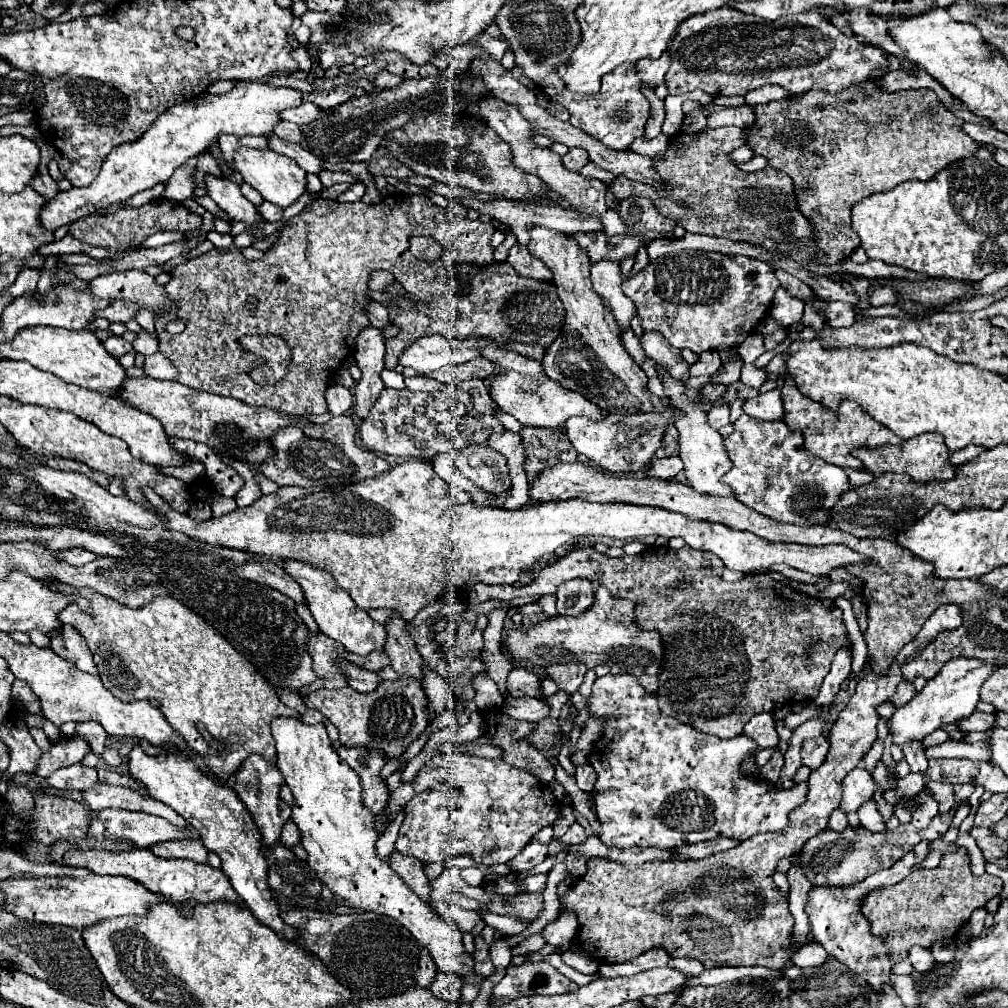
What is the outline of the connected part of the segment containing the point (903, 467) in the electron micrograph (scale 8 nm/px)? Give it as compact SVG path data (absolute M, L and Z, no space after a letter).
M926 432L914 438L904 440L900 446L876 446L876 448L854 448L852 452L856 458L862 460L864 468L872 472L874 476L884 474L884 472L898 472L898 474L908 474L914 482L946 482L954 476L954 468L948 460L950 450L942 442L940 434Z

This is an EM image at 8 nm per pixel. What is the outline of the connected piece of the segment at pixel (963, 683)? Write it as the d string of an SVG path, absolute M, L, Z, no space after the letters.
M954 658L954 660L946 662L944 668L932 680L928 680L926 686L920 692L916 692L916 696L908 704L896 708L896 712L888 720L892 744L902 748L912 740L922 740L926 734L930 734L946 724L954 724L958 720L968 718L976 710L976 704L980 700L978 690L982 686L982 682L986 680L986 676L990 676L992 668L994 668L994 664L976 662L970 658Z

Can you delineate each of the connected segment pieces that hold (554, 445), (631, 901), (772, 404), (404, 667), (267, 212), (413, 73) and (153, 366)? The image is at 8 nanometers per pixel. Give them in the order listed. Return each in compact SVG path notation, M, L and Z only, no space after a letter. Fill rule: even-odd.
M526 426L522 428L520 436L526 448L524 470L528 474L528 480L548 466L574 462L578 456L574 446L570 446L564 430L534 430L534 426Z
M944 604L940 606L922 626L922 630L918 632L918 636L908 642L898 656L894 658L894 662L890 664L886 674L876 674L876 672L868 672L866 676L862 676L858 680L856 692L850 698L850 702L846 704L846 708L840 712L838 720L832 724L830 730L830 750L826 760L822 762L822 766L818 766L816 770L812 770L808 784L808 796L806 796L806 804L802 804L798 810L794 810L794 814L790 814L790 826L786 828L786 832L782 834L758 834L754 838L748 838L746 842L740 842L738 846L720 852L720 854L712 854L706 856L702 860L670 860L670 862L660 862L660 860L652 860L652 862L644 862L644 864L634 864L634 866L626 866L626 864L614 864L610 860L602 860L602 858L592 858L586 864L586 874L582 878L578 878L570 890L560 898L560 912L574 912L578 918L578 944L584 952L588 952L590 956L598 956L600 962L608 962L608 964L624 964L624 962L632 962L636 956L640 956L642 952L650 950L650 948L666 948L670 952L670 956L680 956L680 958L696 958L700 960L706 968L714 968L714 966L770 966L770 968L778 968L786 964L786 958L790 956L790 926L794 924L788 912L788 900L780 894L780 890L776 888L772 874L776 870L776 864L780 858L784 856L792 856L796 854L810 838L814 838L816 834L820 834L826 824L828 818L832 814L832 810L838 808L840 800L842 800L842 790L840 790L840 782L842 778L854 770L856 766L860 766L860 760L864 758L864 754L872 748L872 744L876 742L876 726L878 726L878 712L876 708L890 700L896 692L896 686L902 680L902 666L912 660L916 656L918 650L926 648L934 636L938 636L944 630L956 630L962 624L962 608L956 604Z
M780 388L764 392L754 400L746 400L742 408L744 408L744 414L754 416L758 420L780 420L784 416Z
M392 618L386 626L386 654L390 656L390 666L400 676L422 678L422 656L418 654L414 640L406 632L406 622L402 618Z
M264 202L264 204L260 204L258 208L262 208L266 222L280 222L280 220L282 220L284 210L282 210L282 208L278 208L278 206L274 206L272 202Z
M374 52L374 58L388 62L388 72L400 78L426 78L426 76L440 76L442 68L426 62L426 64L412 64L400 52Z
M158 350L152 356L146 356L144 372L146 376L160 378L160 380L176 380L180 376L180 370L168 360L168 356L162 350Z

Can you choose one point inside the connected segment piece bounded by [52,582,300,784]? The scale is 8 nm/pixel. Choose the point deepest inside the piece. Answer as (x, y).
(191, 673)

